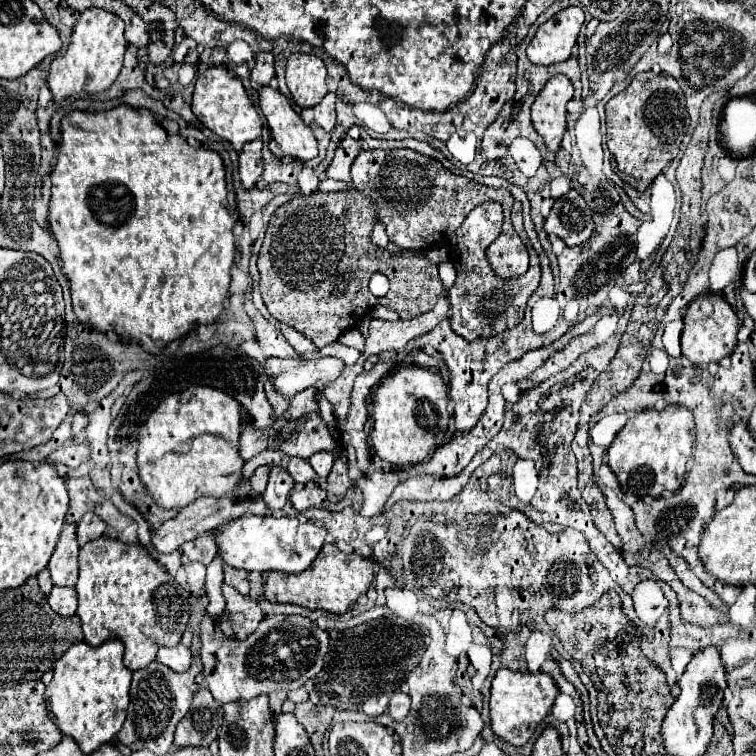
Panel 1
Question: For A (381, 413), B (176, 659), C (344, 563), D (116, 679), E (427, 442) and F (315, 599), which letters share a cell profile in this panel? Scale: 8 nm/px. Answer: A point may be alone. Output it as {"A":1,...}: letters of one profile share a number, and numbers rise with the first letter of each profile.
{"A":1,"B":2,"C":3,"D":4,"E":1,"F":3}

